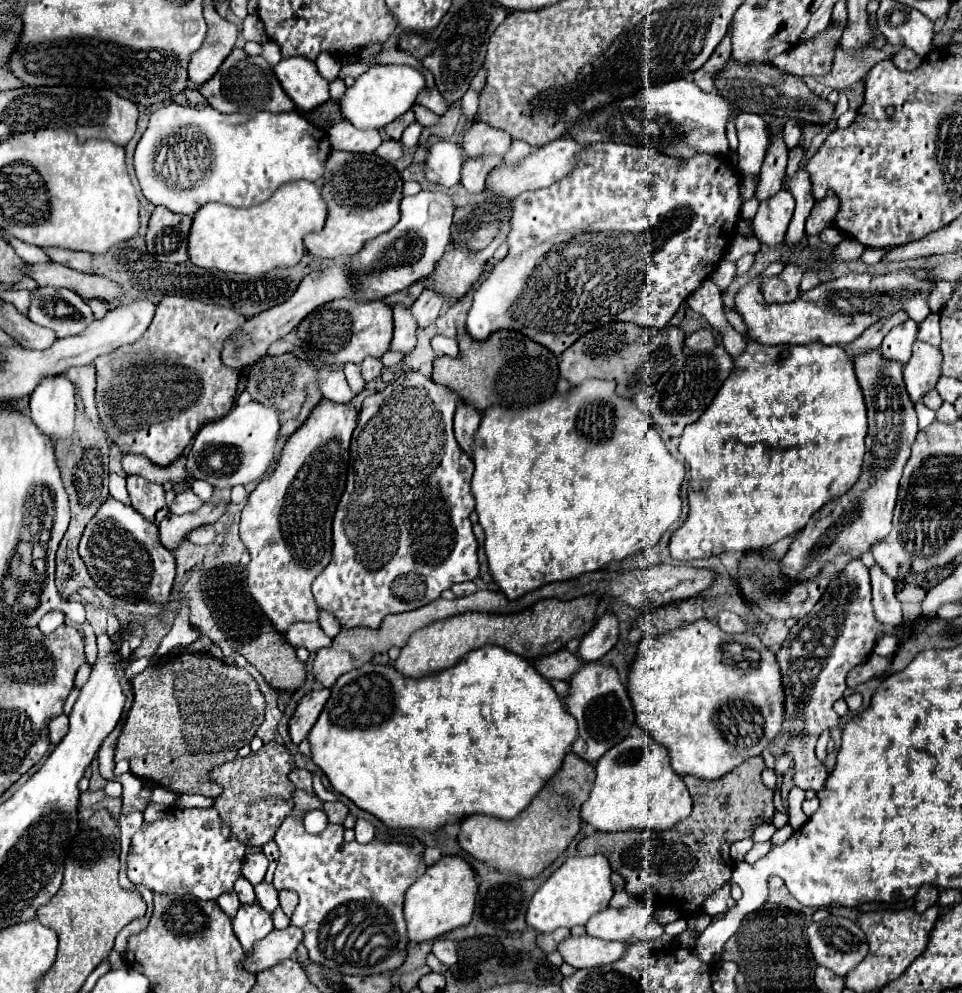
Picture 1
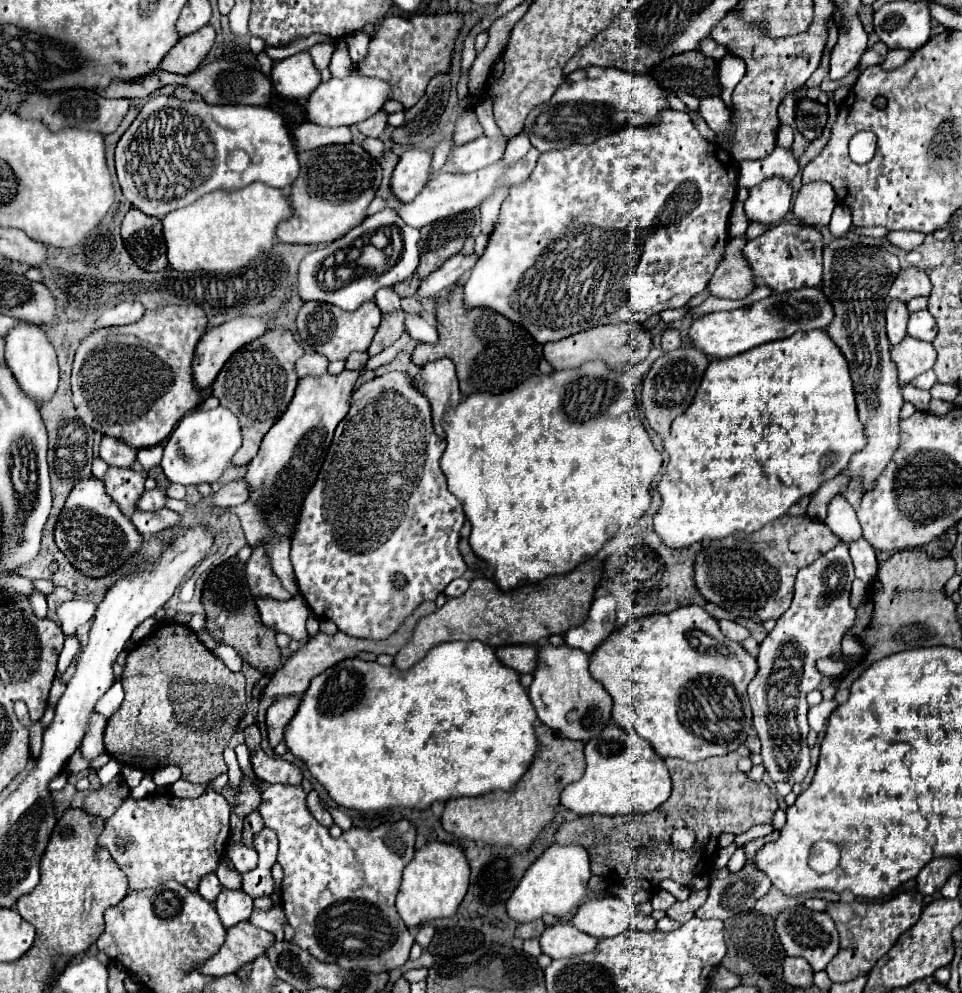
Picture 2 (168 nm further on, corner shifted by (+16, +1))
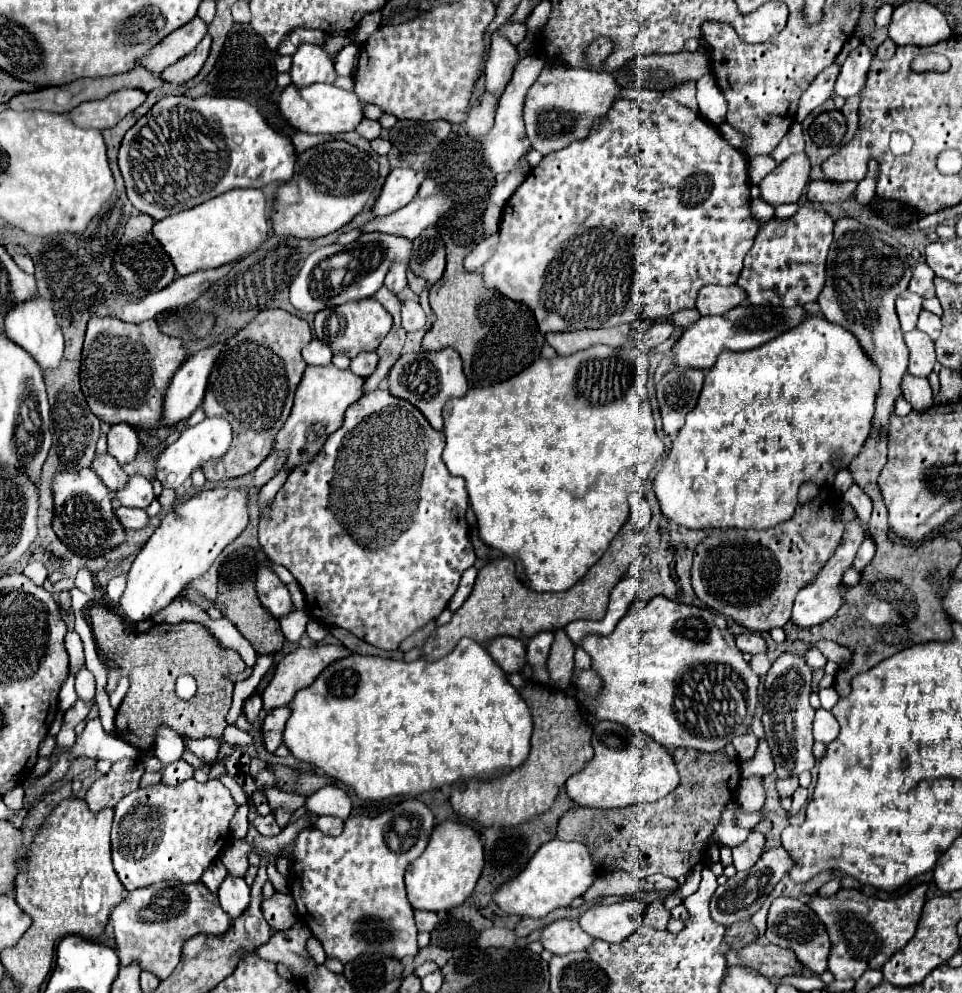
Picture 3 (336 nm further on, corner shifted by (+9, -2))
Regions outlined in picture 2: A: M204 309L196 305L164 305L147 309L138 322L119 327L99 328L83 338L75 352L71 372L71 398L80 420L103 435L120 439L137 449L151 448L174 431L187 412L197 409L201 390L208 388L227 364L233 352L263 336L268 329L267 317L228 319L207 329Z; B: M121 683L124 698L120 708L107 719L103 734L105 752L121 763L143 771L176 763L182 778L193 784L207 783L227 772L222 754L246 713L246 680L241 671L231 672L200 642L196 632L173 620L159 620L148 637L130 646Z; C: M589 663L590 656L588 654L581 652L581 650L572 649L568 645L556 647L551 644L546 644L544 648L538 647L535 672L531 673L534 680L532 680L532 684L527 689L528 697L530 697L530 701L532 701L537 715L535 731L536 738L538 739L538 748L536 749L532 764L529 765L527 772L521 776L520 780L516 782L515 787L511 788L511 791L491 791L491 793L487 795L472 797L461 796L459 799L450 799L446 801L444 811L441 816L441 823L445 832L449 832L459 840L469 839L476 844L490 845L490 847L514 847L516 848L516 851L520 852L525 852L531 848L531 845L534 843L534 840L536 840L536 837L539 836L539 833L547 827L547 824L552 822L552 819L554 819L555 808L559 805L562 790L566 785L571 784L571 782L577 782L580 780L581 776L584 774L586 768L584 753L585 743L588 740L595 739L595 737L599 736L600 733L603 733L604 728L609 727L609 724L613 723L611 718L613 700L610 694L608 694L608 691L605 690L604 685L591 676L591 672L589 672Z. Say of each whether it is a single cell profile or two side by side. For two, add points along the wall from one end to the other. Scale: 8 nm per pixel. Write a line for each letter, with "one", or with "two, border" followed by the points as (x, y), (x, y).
A: two, border (207, 329), (199, 337), (191, 359), (191, 379), (200, 391)
B: one
C: two, border (537, 721), (540, 720), (548, 725), (562, 737), (577, 739), (584, 743)

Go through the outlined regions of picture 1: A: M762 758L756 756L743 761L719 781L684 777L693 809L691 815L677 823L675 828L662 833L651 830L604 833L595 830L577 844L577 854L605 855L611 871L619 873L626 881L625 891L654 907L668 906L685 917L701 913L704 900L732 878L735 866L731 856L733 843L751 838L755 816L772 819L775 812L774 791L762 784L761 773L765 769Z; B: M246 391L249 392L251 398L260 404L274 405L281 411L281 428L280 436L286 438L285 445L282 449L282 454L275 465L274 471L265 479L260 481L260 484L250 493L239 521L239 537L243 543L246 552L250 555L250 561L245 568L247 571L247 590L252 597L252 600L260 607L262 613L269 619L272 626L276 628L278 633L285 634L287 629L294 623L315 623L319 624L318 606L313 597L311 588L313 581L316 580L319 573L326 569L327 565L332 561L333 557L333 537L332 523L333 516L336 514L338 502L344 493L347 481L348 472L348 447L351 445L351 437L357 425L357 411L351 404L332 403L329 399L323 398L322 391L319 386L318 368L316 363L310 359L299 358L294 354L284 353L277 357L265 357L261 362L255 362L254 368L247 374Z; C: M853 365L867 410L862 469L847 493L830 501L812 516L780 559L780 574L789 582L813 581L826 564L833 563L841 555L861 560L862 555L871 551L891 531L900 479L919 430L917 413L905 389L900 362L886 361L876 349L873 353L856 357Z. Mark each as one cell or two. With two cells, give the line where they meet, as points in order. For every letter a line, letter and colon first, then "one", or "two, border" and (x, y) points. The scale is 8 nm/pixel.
A: one
B: two, border (322, 397), (311, 410), (306, 420), (286, 438)
C: one

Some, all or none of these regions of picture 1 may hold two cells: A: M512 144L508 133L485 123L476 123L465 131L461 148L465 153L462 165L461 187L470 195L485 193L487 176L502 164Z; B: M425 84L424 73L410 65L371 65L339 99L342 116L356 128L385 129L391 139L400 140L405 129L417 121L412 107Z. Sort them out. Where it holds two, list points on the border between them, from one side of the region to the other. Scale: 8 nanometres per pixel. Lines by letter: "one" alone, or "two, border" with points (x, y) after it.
A: two, border (465, 158), (496, 155), (501, 159)
B: two, border (411, 110), (406, 110), (383, 128)

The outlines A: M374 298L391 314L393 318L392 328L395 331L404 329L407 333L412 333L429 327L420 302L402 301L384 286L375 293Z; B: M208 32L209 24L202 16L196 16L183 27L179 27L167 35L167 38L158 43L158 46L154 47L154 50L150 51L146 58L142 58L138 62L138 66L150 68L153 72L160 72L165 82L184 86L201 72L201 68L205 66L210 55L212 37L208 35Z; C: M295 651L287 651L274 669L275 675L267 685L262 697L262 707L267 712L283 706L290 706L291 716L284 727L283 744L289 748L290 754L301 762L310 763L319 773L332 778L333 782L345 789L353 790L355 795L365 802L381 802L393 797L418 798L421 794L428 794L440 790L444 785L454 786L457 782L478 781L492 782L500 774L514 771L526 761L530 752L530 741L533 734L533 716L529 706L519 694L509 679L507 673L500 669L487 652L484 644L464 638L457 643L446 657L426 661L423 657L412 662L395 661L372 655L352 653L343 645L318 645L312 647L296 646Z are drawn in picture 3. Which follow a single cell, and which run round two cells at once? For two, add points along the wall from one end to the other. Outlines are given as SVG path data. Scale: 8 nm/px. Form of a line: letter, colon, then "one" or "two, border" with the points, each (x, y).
A: two, border (403, 301), (399, 307), (402, 328)
B: two, border (207, 35), (192, 50), (160, 72)
C: two, border (352, 653), (333, 661), (311, 684), (301, 688), (294, 695), (290, 705)

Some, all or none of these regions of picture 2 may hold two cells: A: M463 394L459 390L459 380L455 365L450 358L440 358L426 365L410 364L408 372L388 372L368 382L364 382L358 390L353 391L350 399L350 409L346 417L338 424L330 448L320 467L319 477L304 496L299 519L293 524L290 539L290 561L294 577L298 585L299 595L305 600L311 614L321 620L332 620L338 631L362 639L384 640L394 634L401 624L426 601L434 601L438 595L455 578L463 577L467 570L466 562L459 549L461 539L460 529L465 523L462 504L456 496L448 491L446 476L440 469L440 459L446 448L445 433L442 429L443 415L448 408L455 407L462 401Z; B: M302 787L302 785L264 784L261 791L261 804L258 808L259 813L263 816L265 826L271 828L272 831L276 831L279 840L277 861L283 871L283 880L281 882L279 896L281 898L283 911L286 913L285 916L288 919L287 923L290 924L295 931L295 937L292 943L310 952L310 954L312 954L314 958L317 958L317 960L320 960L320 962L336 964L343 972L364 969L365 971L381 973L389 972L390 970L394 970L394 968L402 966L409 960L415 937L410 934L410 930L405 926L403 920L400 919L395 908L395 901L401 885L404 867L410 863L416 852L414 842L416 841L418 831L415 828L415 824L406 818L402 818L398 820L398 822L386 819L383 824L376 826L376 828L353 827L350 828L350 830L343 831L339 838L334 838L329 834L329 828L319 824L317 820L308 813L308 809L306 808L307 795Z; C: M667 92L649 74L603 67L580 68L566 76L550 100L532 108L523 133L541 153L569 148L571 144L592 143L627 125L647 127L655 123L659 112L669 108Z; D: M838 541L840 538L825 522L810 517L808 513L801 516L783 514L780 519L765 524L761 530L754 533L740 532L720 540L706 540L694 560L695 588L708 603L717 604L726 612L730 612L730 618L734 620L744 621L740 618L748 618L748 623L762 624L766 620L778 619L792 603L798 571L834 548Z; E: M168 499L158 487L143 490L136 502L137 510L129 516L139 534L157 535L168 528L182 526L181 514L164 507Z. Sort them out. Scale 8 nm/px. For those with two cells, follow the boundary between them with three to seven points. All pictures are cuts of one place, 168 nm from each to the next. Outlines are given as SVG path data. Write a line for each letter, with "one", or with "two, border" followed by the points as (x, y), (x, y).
A: two, border (407, 373), (411, 383), (424, 395), (429, 403), (433, 430), (444, 439)
B: one
C: one
D: one
E: two, border (164, 508), (152, 511), (137, 509)

